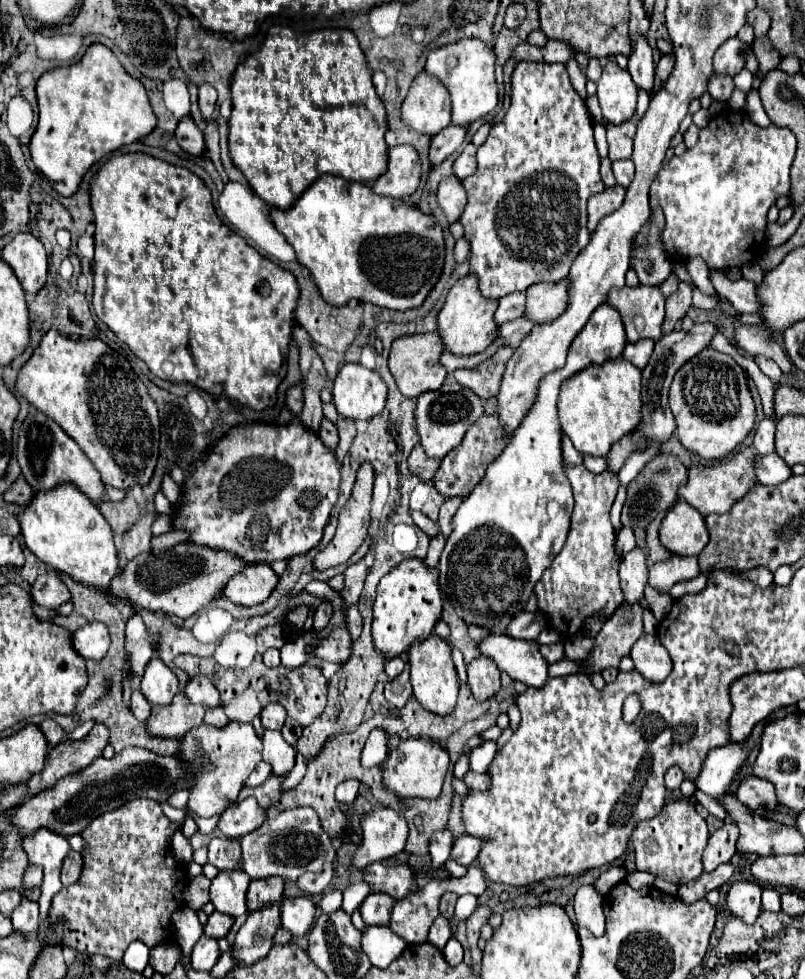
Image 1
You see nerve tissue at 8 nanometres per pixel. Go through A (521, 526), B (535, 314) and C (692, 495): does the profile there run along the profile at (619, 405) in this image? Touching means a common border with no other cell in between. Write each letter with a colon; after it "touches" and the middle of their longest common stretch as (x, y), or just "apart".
A: touches (569, 377)
B: apart
C: apart

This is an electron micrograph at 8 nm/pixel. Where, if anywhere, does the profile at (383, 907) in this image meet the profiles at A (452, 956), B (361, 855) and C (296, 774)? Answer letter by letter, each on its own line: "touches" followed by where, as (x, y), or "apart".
A: apart
B: apart
C: apart

